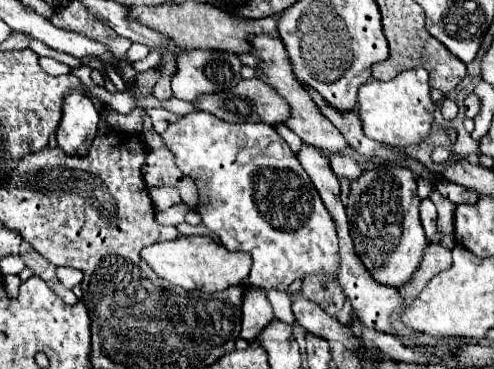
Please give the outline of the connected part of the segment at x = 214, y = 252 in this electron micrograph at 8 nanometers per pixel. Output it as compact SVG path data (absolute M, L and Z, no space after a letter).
M179 236L171 242L157 242L143 248L141 258L159 278L185 290L221 292L229 286L241 284L249 274L249 254L233 254L213 242L211 236Z

